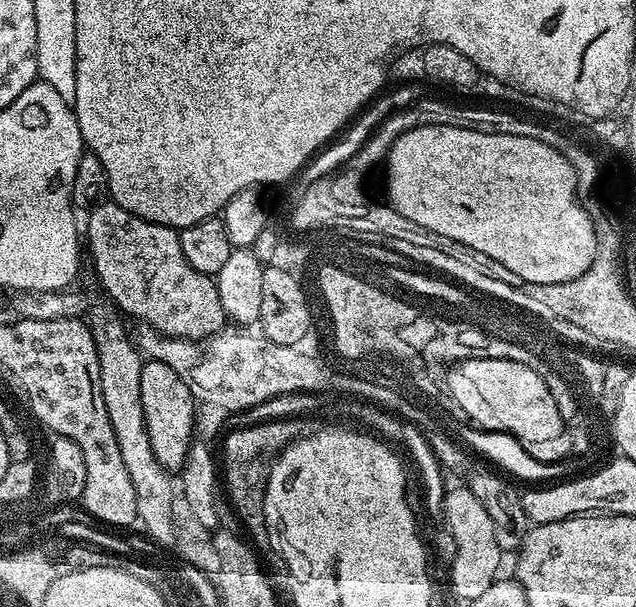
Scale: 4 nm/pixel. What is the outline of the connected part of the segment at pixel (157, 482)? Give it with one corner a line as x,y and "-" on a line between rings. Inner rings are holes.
102,303
95,304
92,308
90,305
89,310
92,312
89,327
97,346
97,366
101,366
101,398
105,398
105,414
109,414
125,470
129,470
129,479
137,494
137,507
142,508
146,535
152,541
155,539
159,544
171,546
177,540
175,520
171,517
177,492
176,489
175,492
171,489
172,473
156,458
147,433
145,410
141,406
141,370
145,360
131,340
128,325
119,321
120,313
110,303

